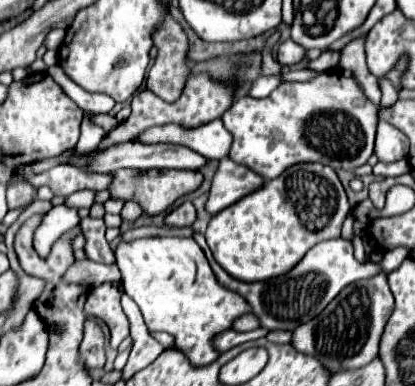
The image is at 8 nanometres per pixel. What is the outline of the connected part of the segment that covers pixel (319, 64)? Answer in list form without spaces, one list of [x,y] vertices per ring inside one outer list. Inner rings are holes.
[[[323,52],[317,60],[311,60],[305,64],[307,70],[315,70],[315,72],[323,72],[323,70],[333,70],[337,68],[339,62],[339,54],[337,52]]]

